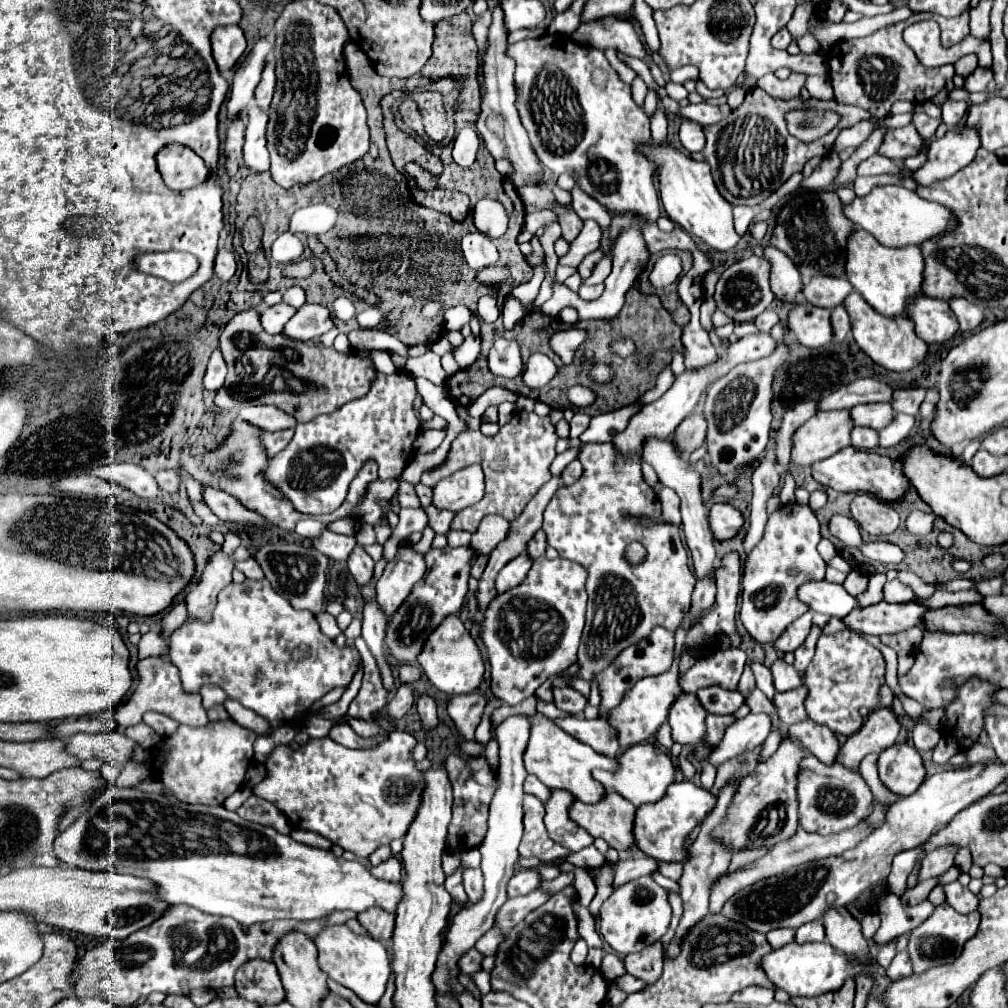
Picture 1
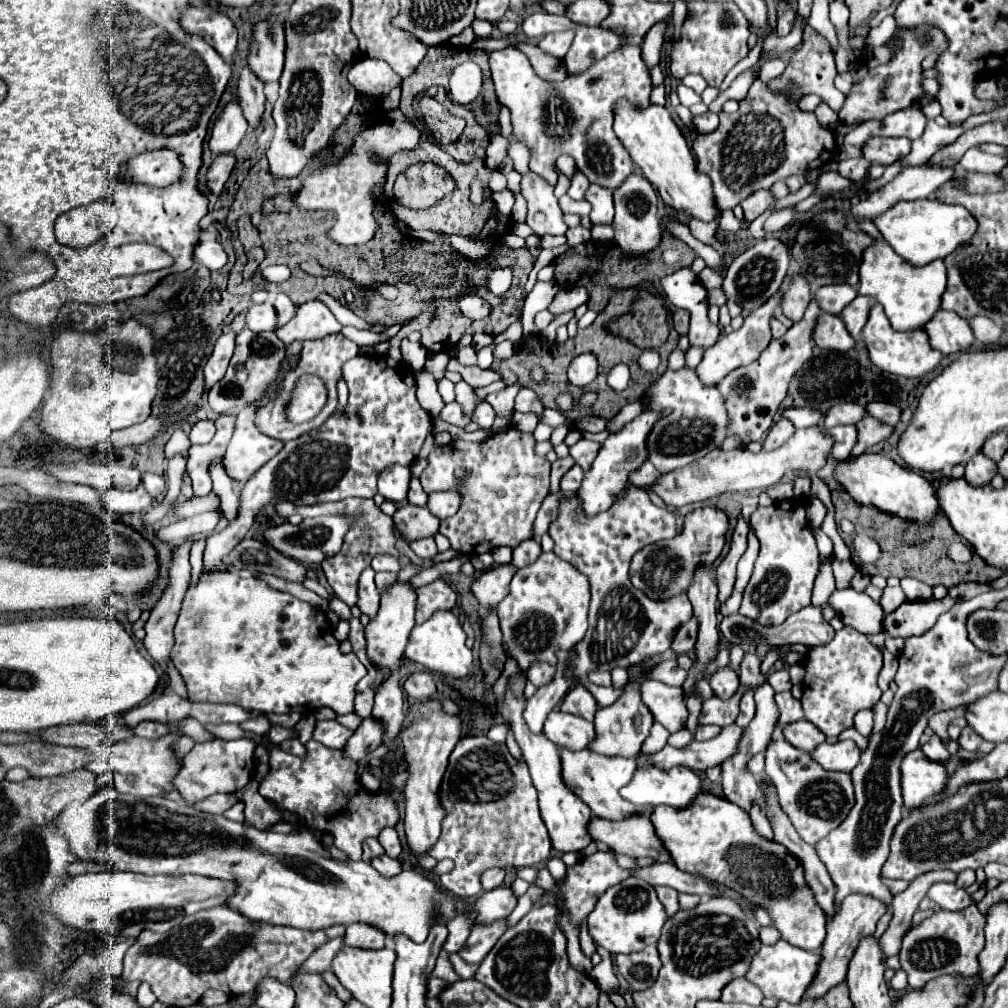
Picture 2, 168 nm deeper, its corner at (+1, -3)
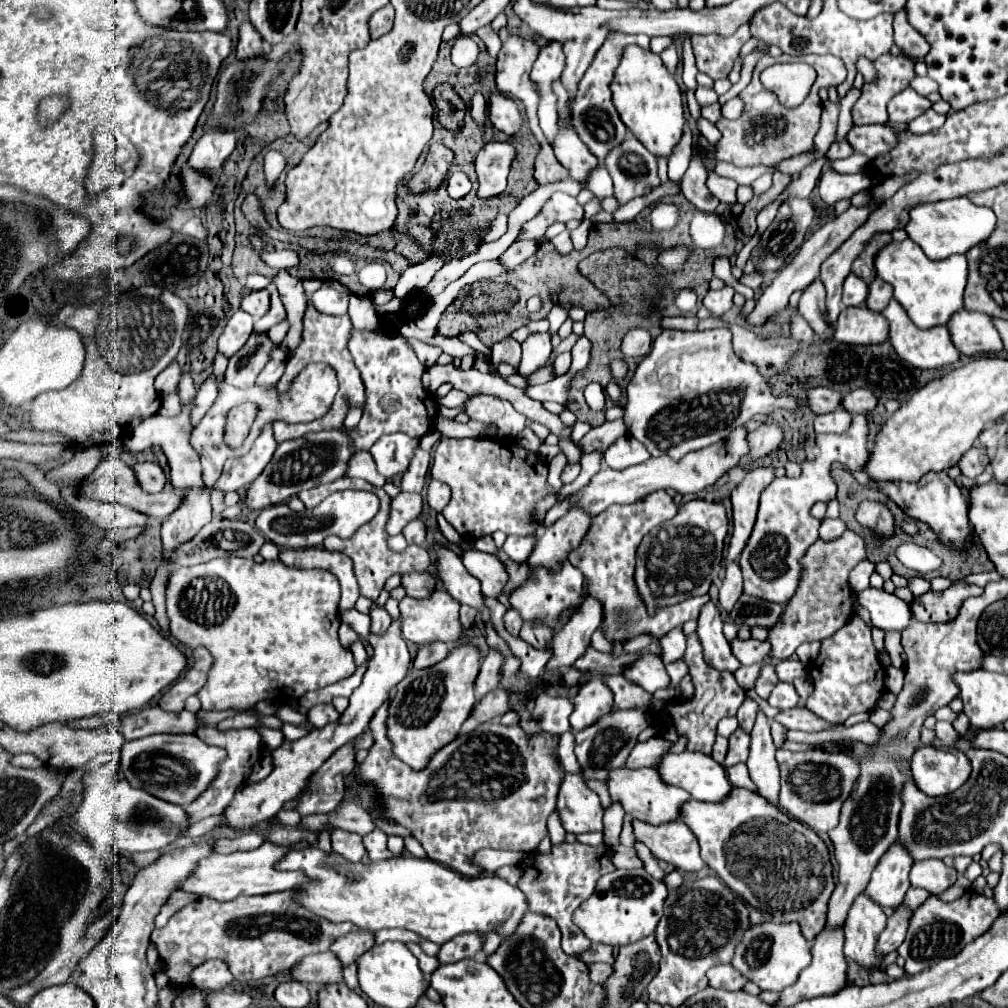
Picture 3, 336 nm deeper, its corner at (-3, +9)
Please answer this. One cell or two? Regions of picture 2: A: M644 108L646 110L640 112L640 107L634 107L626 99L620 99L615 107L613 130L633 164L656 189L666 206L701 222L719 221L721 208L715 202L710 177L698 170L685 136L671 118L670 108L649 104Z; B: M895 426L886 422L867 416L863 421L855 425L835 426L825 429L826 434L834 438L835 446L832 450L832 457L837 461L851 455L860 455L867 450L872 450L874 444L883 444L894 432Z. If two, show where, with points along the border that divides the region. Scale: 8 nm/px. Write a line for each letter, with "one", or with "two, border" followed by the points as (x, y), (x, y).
A: one
B: two, border (855, 425), (857, 429), (857, 442), (853, 446), (851, 454)

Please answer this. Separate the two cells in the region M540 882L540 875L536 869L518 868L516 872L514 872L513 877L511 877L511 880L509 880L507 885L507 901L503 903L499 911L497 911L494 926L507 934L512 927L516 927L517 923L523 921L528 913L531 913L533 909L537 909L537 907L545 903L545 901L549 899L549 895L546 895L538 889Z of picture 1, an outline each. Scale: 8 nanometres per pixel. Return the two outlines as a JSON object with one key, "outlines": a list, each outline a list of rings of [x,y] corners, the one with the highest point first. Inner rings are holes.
{"outlines":[[[[518,868],[507,885],[507,898],[528,895],[540,886],[540,875],[536,869]]],[[[540,889],[531,891],[528,895],[507,898],[507,901],[501,905],[496,913],[494,926],[507,934],[512,927],[516,927],[517,923],[523,921],[528,913],[537,909],[547,899],[549,899],[549,895],[546,895]]]]}

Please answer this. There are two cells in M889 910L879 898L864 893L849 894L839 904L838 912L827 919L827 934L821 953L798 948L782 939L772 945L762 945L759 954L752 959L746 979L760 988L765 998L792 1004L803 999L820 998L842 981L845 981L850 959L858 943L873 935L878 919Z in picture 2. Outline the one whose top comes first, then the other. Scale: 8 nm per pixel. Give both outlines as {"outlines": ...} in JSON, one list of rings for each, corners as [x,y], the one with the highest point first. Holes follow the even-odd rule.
{"outlines":[[[[864,893],[849,894],[842,900],[838,912],[833,918],[827,919],[827,934],[821,951],[823,962],[820,962],[819,973],[816,974],[815,982],[812,982],[807,991],[807,999],[820,998],[820,995],[829,992],[833,986],[845,981],[850,959],[856,952],[858,943],[867,936],[874,934],[878,919],[888,910],[889,906],[885,905],[879,898]]],[[[782,939],[772,945],[762,945],[759,954],[752,959],[746,979],[760,988],[765,998],[786,1001],[792,1004],[803,1002],[812,982],[815,982],[819,973],[820,962],[823,955],[818,951],[808,951],[798,948]]]]}

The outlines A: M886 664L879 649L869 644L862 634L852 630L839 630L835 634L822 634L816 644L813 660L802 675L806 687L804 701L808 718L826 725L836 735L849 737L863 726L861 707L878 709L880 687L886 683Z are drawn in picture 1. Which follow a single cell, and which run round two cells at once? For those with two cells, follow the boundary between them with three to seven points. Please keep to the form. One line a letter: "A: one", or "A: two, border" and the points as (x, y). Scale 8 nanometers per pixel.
A: one

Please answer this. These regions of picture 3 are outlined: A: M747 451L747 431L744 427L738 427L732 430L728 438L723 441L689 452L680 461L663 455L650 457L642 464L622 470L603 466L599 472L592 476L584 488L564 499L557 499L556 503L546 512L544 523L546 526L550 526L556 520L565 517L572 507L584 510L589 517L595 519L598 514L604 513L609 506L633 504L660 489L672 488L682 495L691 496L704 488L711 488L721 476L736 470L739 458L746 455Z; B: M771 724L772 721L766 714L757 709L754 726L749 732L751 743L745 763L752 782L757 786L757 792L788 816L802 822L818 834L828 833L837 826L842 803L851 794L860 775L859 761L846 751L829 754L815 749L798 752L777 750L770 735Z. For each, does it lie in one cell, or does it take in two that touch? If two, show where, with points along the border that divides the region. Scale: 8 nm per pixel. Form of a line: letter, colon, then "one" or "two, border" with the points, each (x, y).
A: one
B: two, border (777, 750), (774, 753), (774, 759), (778, 766), (780, 778), (778, 805)

